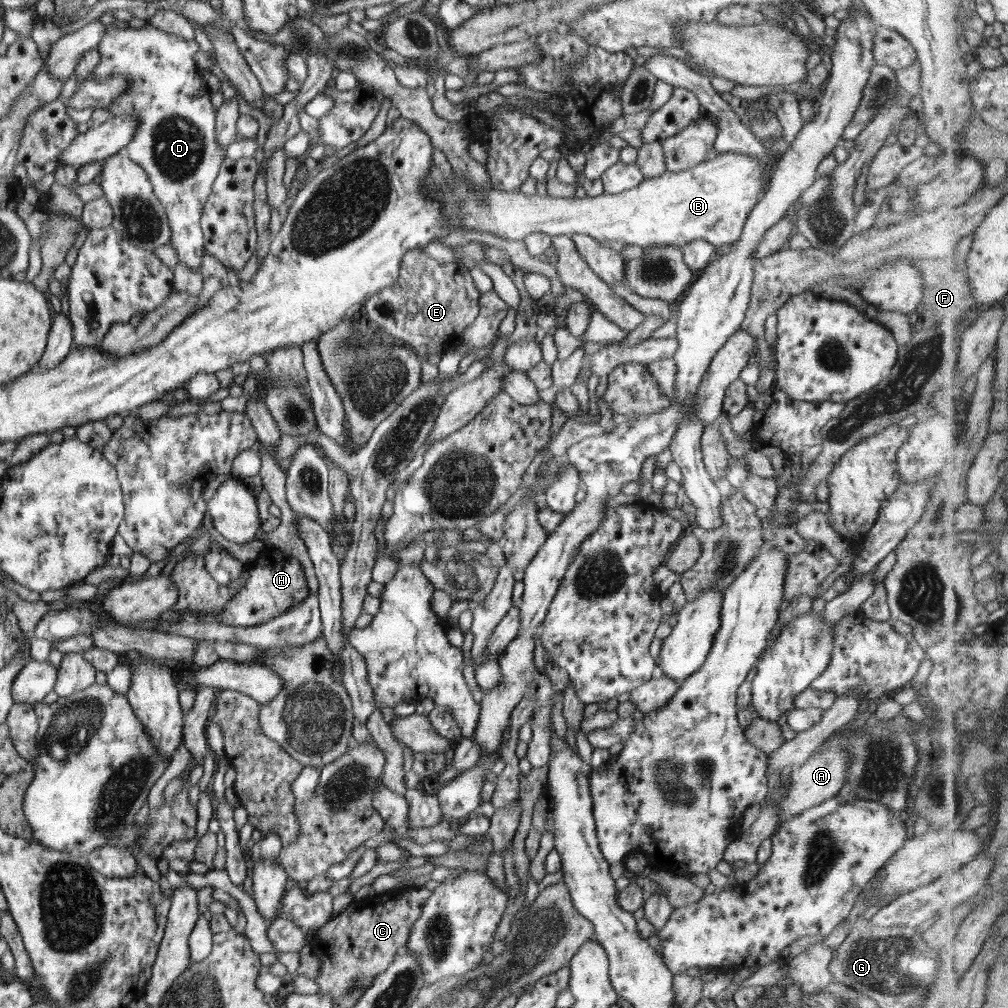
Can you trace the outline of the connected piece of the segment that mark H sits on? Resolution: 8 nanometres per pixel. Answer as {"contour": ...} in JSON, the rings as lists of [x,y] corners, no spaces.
{"contour":[[[265,547],[259,554],[257,562],[252,562],[246,566],[252,571],[250,572],[250,576],[248,576],[250,580],[237,590],[239,593],[235,597],[225,602],[219,616],[219,622],[222,624],[231,627],[253,627],[264,624],[288,612],[294,605],[302,602],[310,594],[302,564],[296,558],[290,556],[290,554],[280,551],[280,549]]]}

